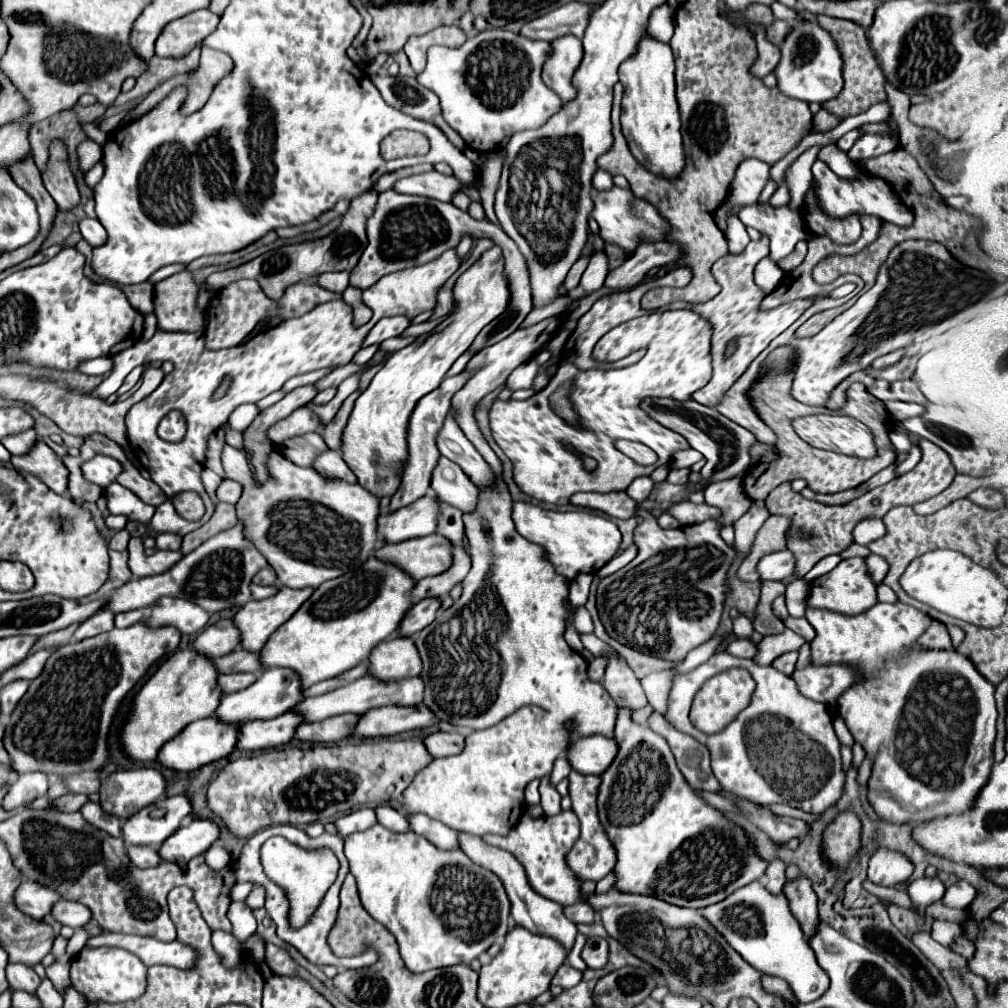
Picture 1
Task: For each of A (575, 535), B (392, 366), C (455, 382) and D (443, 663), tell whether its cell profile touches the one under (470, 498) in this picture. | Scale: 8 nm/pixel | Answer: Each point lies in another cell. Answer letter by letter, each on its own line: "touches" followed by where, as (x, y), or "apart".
A: apart
B: apart
C: touches (432, 474)
D: touches (476, 504)

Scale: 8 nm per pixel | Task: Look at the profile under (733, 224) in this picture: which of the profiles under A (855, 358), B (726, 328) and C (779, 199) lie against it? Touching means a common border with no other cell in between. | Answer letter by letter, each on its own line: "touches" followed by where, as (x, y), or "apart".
A: apart
B: touches (741, 251)
C: apart

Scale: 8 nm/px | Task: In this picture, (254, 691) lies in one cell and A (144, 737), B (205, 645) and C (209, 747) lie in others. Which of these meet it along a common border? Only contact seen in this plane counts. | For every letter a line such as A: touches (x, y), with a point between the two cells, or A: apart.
A: touches (218, 704)
B: apart
C: touches (226, 721)

